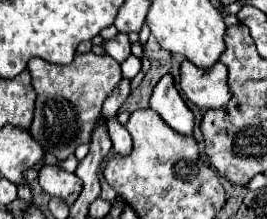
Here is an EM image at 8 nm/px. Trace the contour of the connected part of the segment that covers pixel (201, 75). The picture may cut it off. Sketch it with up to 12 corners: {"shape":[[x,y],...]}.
{"shape":[[184,60],[180,88],[202,110],[232,96],[222,62],[204,70]]}

